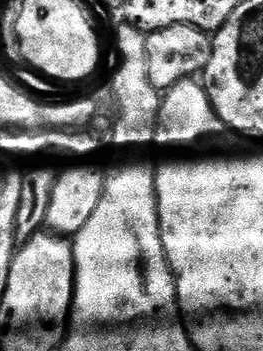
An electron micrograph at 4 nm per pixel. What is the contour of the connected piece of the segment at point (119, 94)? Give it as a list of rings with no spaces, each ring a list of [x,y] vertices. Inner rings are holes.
[[[124,22],[124,27],[115,35],[115,43],[119,46],[119,68],[111,79],[111,91],[115,94],[115,103],[119,106],[119,120],[115,123],[115,143],[119,147],[151,147],[155,141],[155,122],[159,120],[160,88],[153,85],[149,77],[149,61],[145,57],[147,35],[134,23]]]

